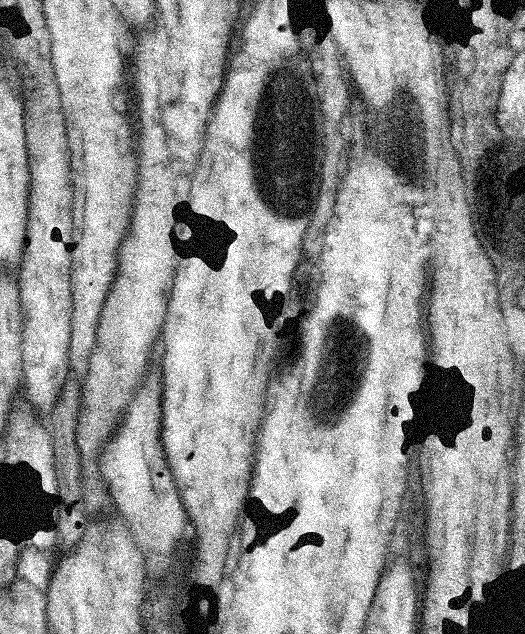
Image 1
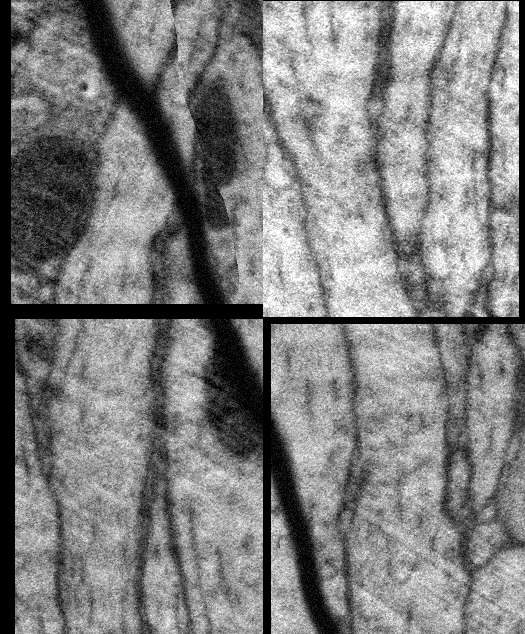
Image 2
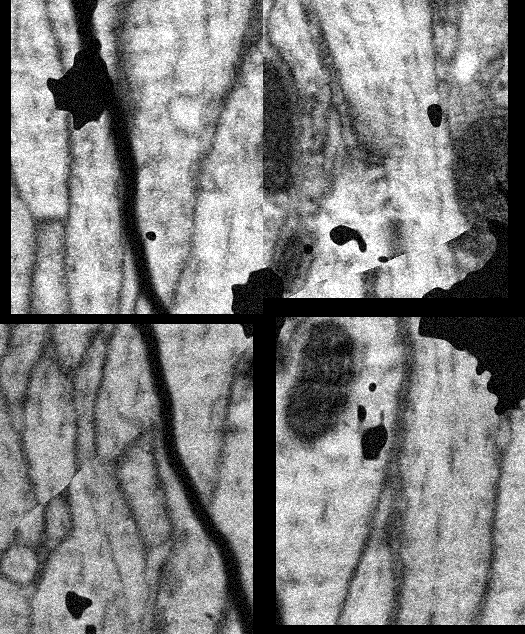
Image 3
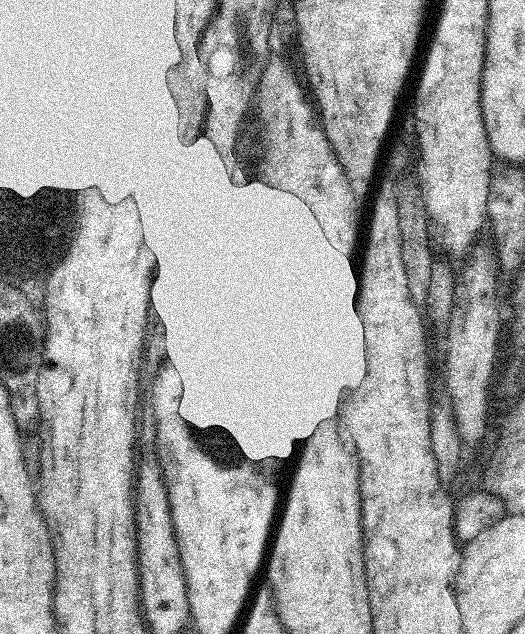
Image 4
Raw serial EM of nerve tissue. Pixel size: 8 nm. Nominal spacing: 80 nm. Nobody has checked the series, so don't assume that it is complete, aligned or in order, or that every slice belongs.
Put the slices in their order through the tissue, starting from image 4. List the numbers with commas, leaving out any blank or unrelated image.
4, 2, 3, 1

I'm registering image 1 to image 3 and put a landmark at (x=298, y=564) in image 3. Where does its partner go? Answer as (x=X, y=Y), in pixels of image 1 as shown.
(x=323, y=557)

